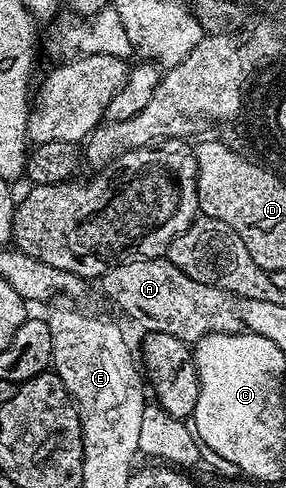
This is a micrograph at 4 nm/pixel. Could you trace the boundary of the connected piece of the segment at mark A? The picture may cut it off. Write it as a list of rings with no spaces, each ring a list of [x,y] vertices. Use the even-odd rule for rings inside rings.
[[[140,257],[118,263],[101,276],[102,283],[104,293],[143,329],[169,333],[188,345],[198,343],[206,335],[239,331],[241,327],[237,303],[232,296],[216,287],[201,285],[201,281],[193,281],[193,277],[185,277],[166,257]]]

